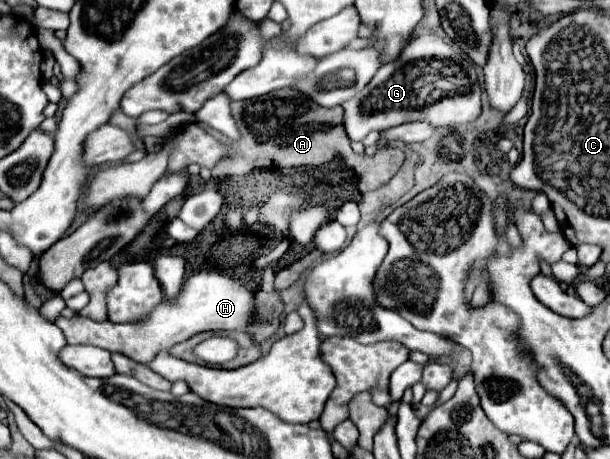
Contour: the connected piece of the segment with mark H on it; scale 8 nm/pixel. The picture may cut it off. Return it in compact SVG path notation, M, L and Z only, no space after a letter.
M193 273L185 279L181 293L175 299L165 299L155 305L143 319L131 323L91 321L81 313L73 317L59 317L55 325L63 331L69 345L95 345L111 353L121 353L139 363L149 363L159 351L171 349L175 343L187 341L189 337L203 331L227 331L243 329L251 323L253 313L253 291L243 283L221 275L221 273Z

